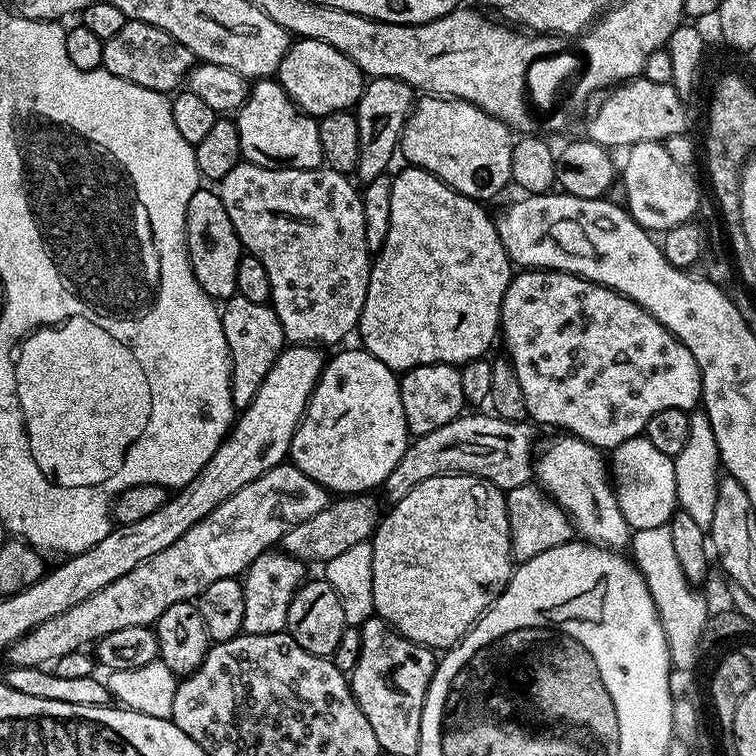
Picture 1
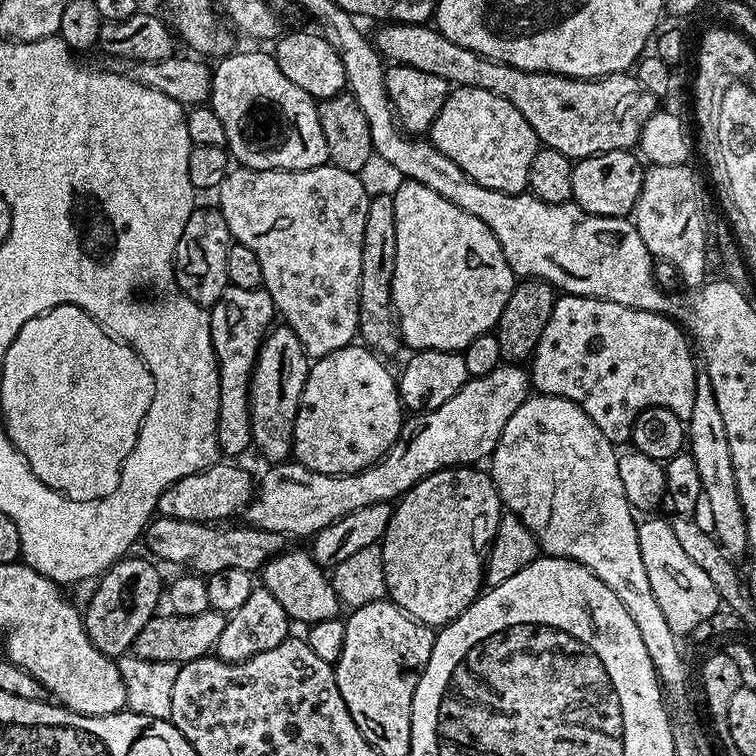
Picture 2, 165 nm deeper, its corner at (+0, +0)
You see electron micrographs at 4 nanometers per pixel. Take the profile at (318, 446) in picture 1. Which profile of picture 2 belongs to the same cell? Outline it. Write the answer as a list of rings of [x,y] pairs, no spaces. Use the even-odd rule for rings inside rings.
[[[353,342],[345,346],[345,348],[334,350],[334,354],[326,354],[325,356],[319,357],[319,359],[309,367],[306,386],[302,390],[302,398],[300,399],[298,414],[294,422],[294,430],[292,431],[292,456],[295,457],[299,463],[305,464],[310,470],[314,470],[318,474],[349,476],[355,472],[360,472],[364,468],[371,468],[373,464],[379,464],[380,461],[384,459],[384,456],[392,449],[392,443],[395,442],[400,433],[400,425],[402,423],[402,415],[400,416],[400,412],[402,413],[402,405],[400,402],[400,389],[398,387],[397,377],[394,375],[394,372],[391,372],[383,363],[387,364],[377,353],[373,352],[371,348]]]

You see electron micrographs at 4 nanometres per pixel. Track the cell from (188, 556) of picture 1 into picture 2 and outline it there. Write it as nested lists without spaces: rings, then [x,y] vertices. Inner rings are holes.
[[[504,362],[499,368],[490,370],[490,374],[469,378],[466,386],[462,386],[462,390],[458,394],[454,394],[454,398],[450,398],[450,402],[438,406],[438,410],[409,415],[401,423],[400,433],[392,443],[392,449],[379,464],[373,464],[371,468],[364,468],[349,476],[331,476],[330,474],[318,474],[299,462],[273,463],[269,467],[272,469],[261,480],[259,477],[254,499],[246,509],[247,523],[262,530],[283,532],[288,538],[292,538],[292,536],[311,538],[326,526],[330,526],[330,522],[334,522],[354,510],[362,510],[362,506],[395,501],[410,491],[422,478],[439,472],[441,468],[479,465],[481,463],[479,460],[487,461],[491,457],[502,430],[506,430],[506,422],[510,422],[510,414],[514,414],[514,410],[518,410],[518,406],[522,406],[522,402],[528,399],[529,395],[529,373],[519,364]]]

